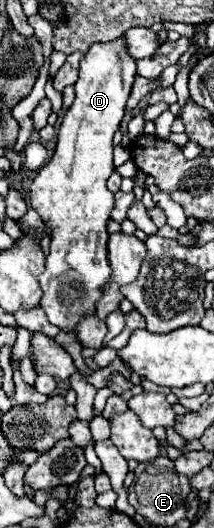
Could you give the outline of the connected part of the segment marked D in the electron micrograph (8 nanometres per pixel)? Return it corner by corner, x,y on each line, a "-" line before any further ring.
120,37
90,47
80,61
80,77
74,85
76,99
58,129
54,155
30,185
30,207
52,231
46,269
38,277
44,291
40,307
46,311
48,321
64,333
76,331
86,315
96,313
104,285
110,283
108,221
114,195
108,191
106,181
114,169
112,137
120,129
134,75
136,61
128,57

